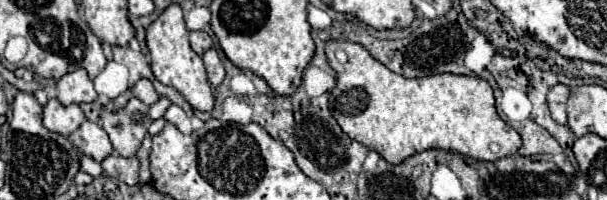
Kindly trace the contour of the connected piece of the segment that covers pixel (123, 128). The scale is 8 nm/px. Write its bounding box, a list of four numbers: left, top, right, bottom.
[99,96,151,158]

